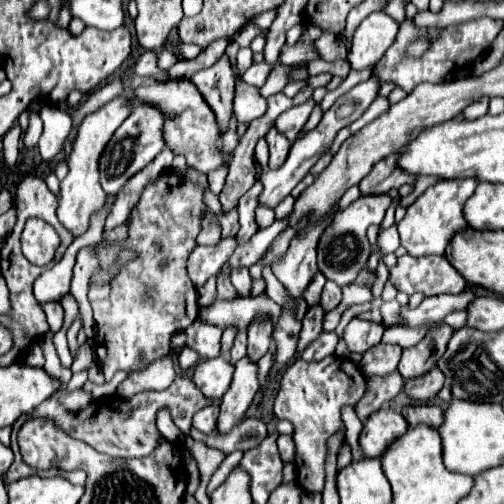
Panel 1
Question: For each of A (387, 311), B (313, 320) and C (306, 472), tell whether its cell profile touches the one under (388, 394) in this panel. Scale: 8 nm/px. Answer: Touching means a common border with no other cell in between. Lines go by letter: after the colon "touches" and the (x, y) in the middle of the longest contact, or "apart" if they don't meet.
A: apart
B: apart
C: touches (364, 393)

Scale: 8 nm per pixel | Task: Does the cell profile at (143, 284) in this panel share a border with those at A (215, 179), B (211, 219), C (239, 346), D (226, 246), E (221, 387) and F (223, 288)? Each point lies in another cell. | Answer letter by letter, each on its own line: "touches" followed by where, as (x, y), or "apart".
A: touches (207, 181)
B: touches (200, 227)
C: apart
D: touches (187, 268)
E: apart
F: apart

